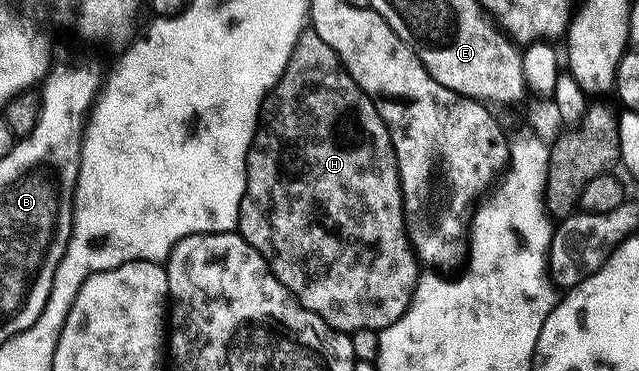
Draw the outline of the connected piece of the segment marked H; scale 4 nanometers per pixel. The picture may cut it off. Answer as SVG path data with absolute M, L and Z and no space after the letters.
M304 30L300 34L288 58L284 74L262 103L262 115L258 118L258 128L254 131L254 140L250 143L246 155L242 201L236 205L236 231L259 252L269 266L271 274L290 291L290 295L299 304L312 310L312 314L324 318L324 322L328 322L328 326L332 326L338 332L349 334L356 330L381 330L392 326L392 322L396 322L405 314L411 298L414 297L414 288L418 285L420 275L420 262L410 247L410 239L406 236L406 219L402 213L402 187L388 126L380 118L368 94L364 94L364 90L360 90L360 86L356 86L354 79L344 70L332 46L328 46L328 42L324 42L324 38L320 38L312 30Z

